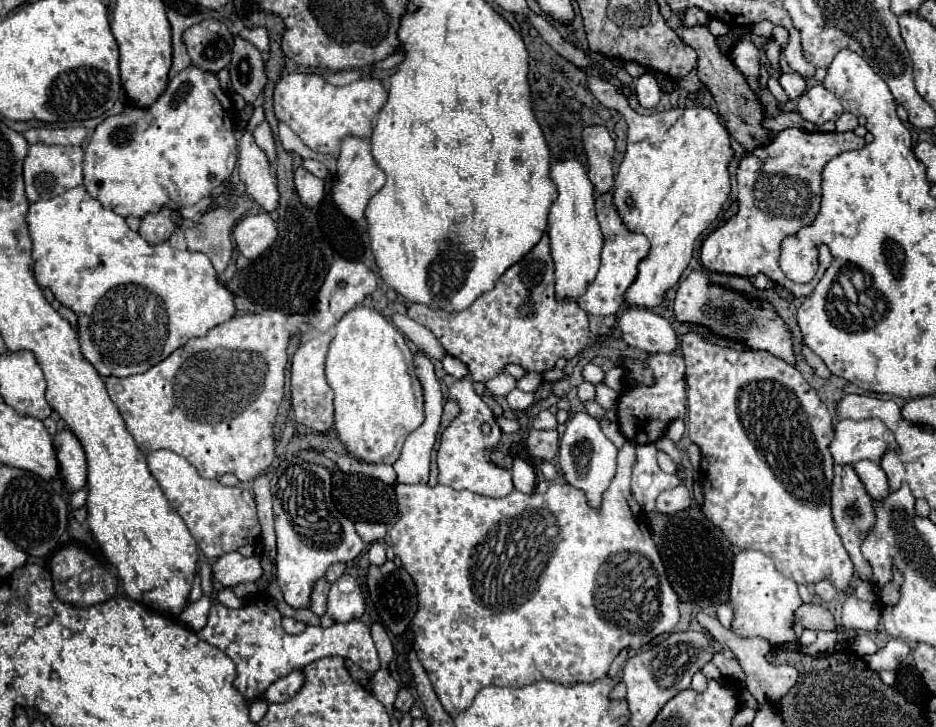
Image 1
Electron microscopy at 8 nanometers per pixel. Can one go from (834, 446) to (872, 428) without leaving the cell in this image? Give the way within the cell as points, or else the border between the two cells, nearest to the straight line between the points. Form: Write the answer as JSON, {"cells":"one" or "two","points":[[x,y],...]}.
{"cells":"one","points":[[839,446],[846,434]]}

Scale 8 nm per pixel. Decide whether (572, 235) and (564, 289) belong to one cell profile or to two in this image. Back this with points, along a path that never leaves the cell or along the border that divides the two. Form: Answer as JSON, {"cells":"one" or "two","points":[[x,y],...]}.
{"cells":"one","points":[[568,258]]}

